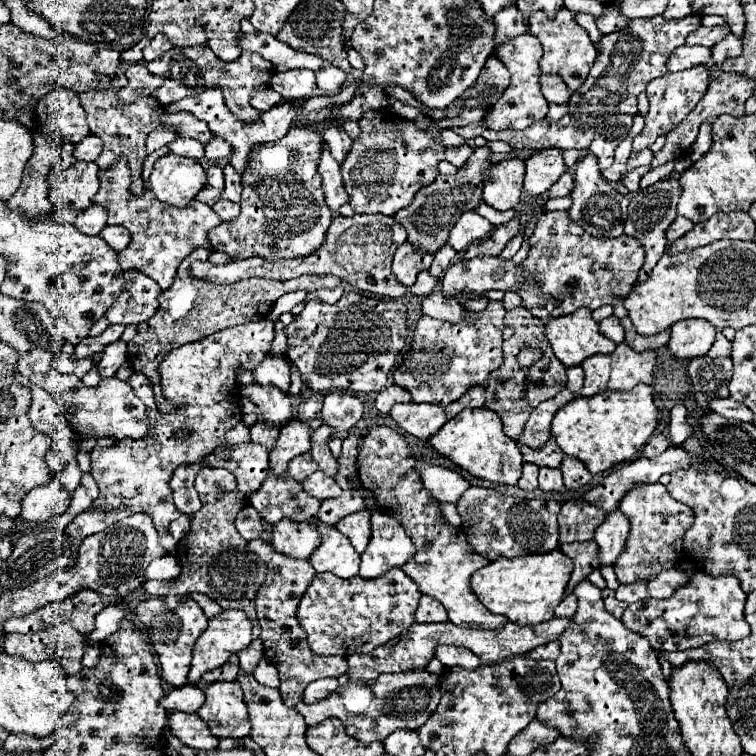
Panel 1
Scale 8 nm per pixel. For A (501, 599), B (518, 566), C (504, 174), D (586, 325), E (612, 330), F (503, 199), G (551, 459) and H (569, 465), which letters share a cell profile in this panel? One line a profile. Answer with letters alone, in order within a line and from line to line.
A B
C F
D
E
G
H

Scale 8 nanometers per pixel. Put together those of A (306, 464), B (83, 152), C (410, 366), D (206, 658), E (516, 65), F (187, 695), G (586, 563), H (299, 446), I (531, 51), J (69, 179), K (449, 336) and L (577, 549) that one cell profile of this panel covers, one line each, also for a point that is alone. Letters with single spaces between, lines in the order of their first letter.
A
B
C K
D
E I
F
G L
H
J

